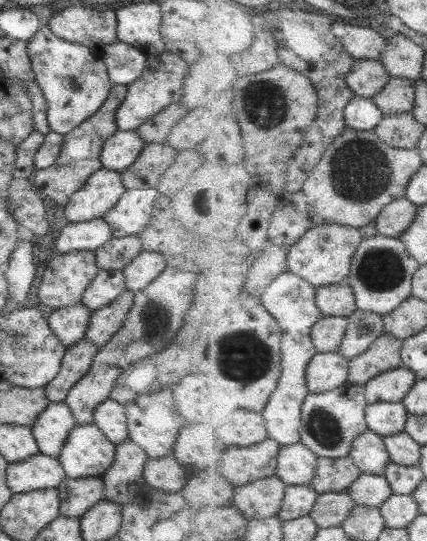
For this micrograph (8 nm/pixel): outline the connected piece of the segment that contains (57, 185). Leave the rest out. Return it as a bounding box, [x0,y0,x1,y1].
[30,84,127,207]

